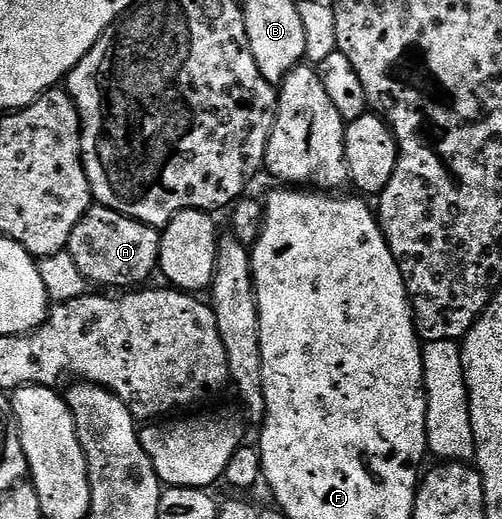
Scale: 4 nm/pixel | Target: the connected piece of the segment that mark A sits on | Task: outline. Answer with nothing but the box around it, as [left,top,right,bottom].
[67,204,161,288]

